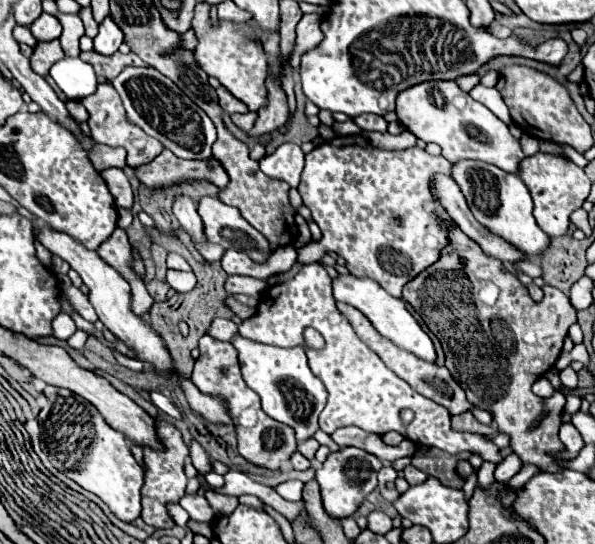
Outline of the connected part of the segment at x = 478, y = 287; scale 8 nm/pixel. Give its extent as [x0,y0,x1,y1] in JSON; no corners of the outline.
[403,228,577,472]

